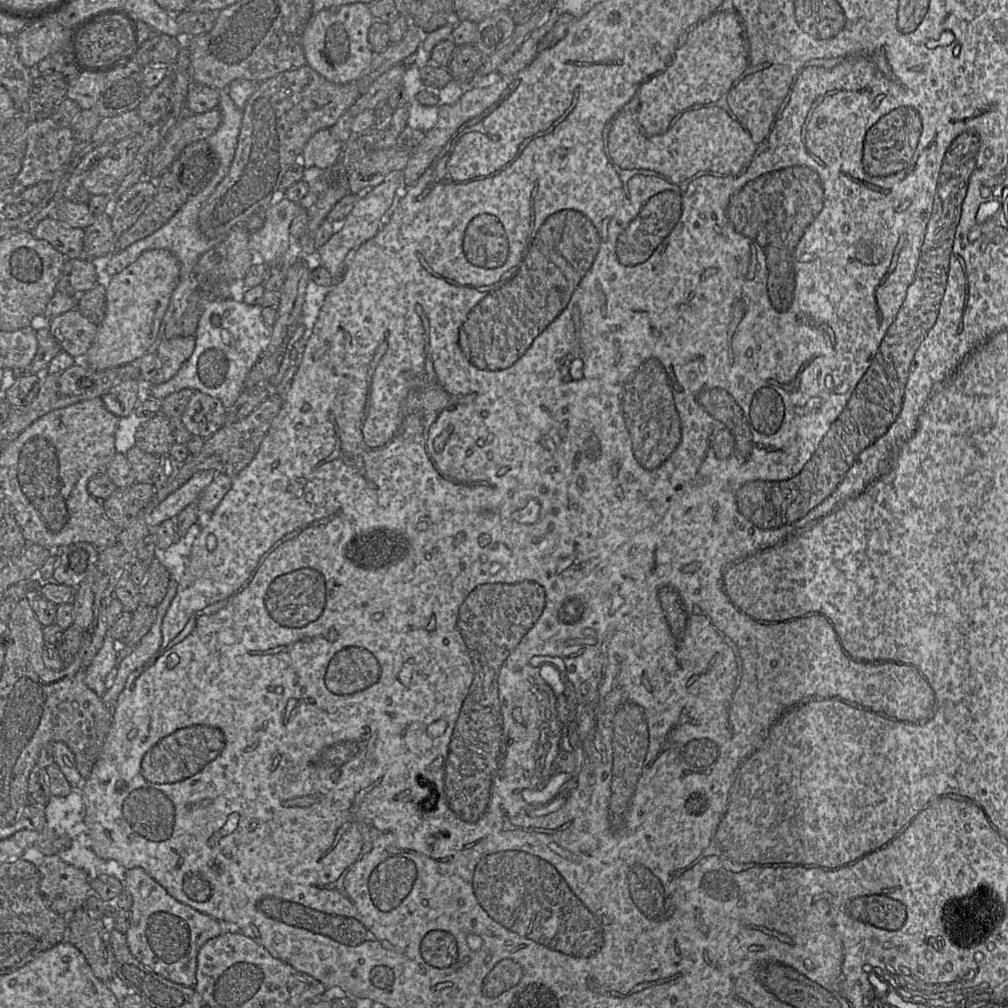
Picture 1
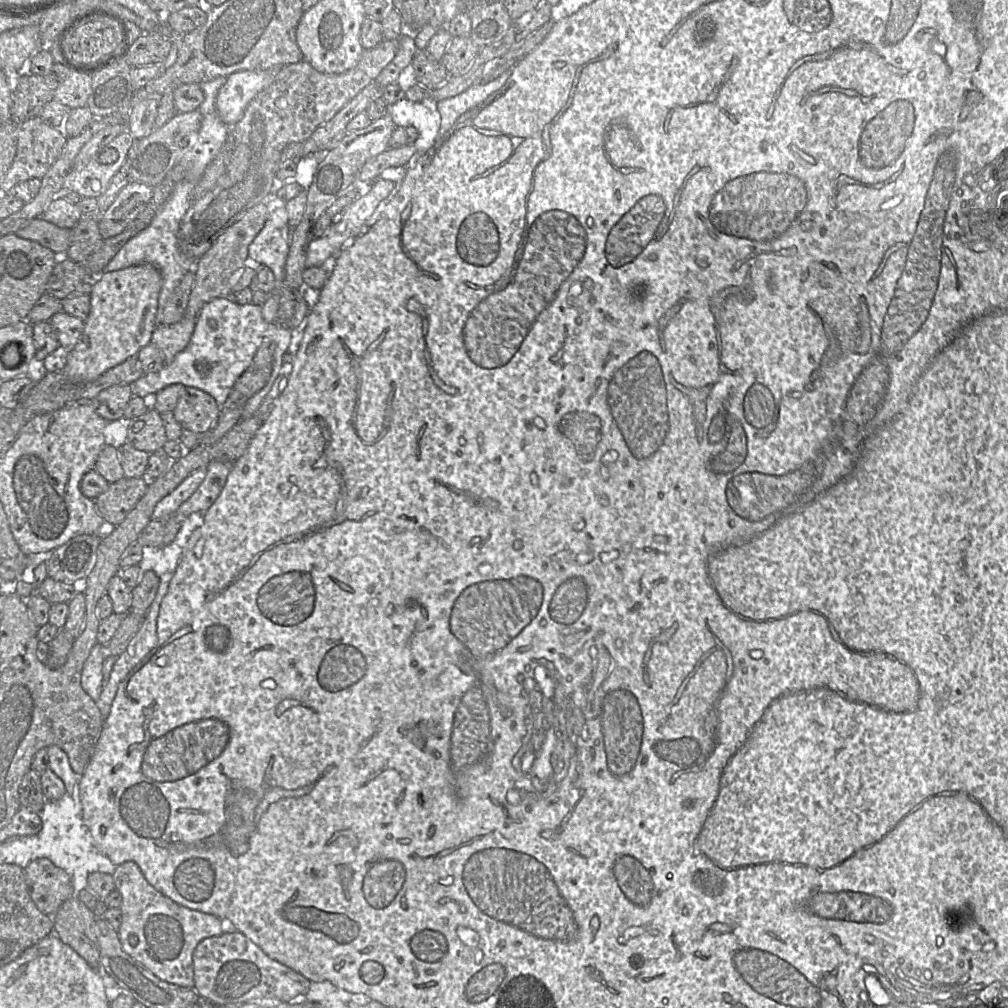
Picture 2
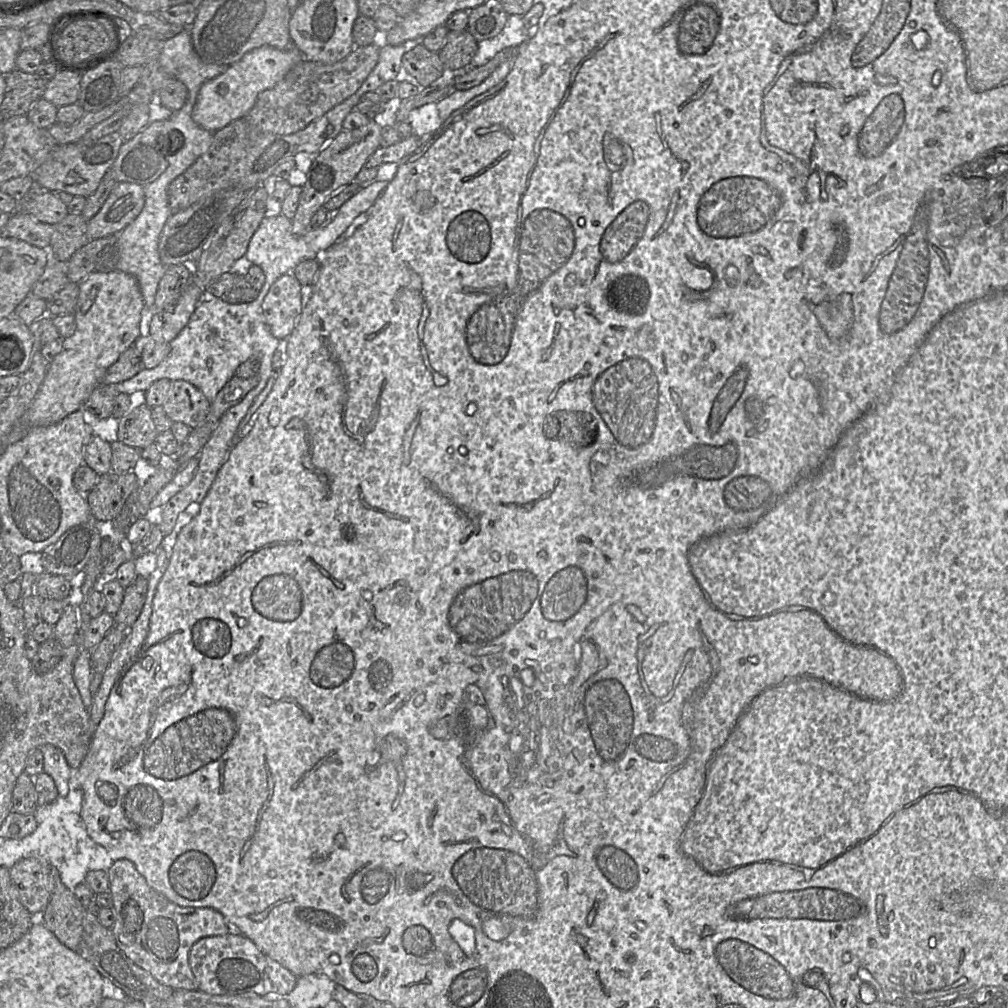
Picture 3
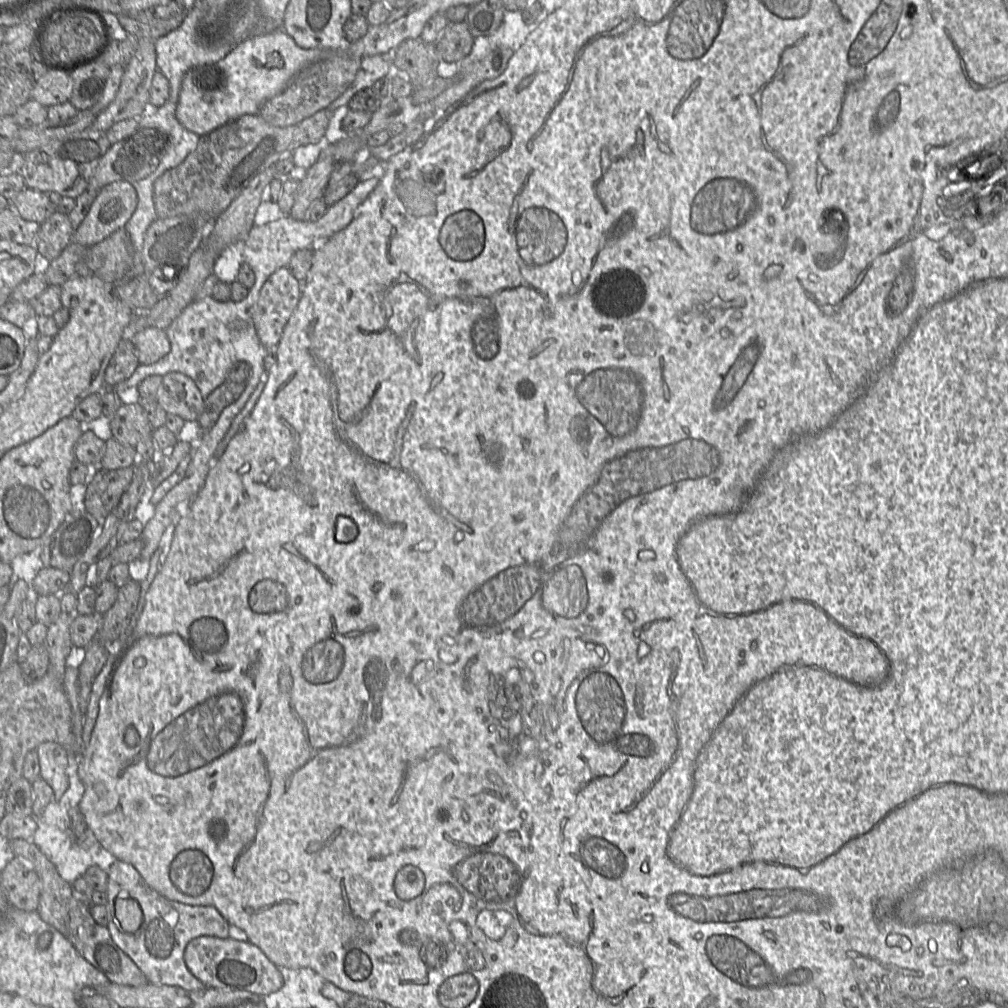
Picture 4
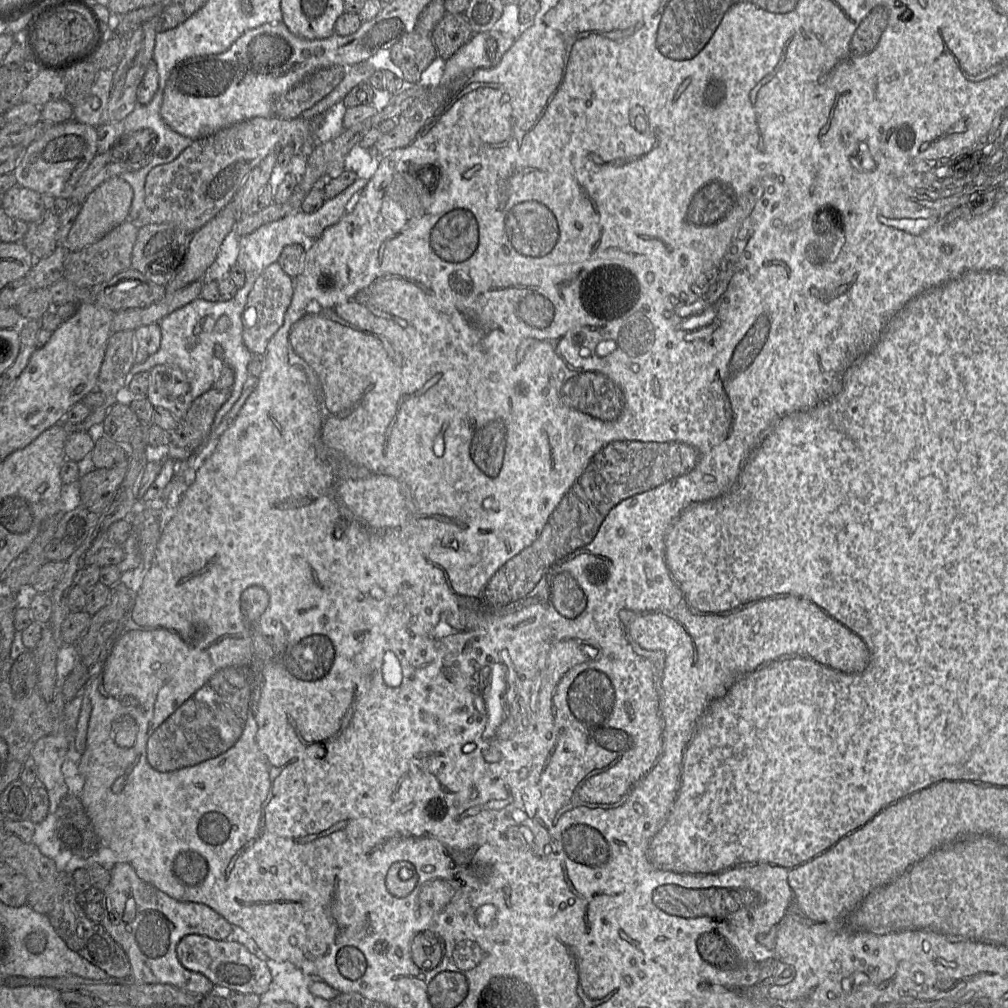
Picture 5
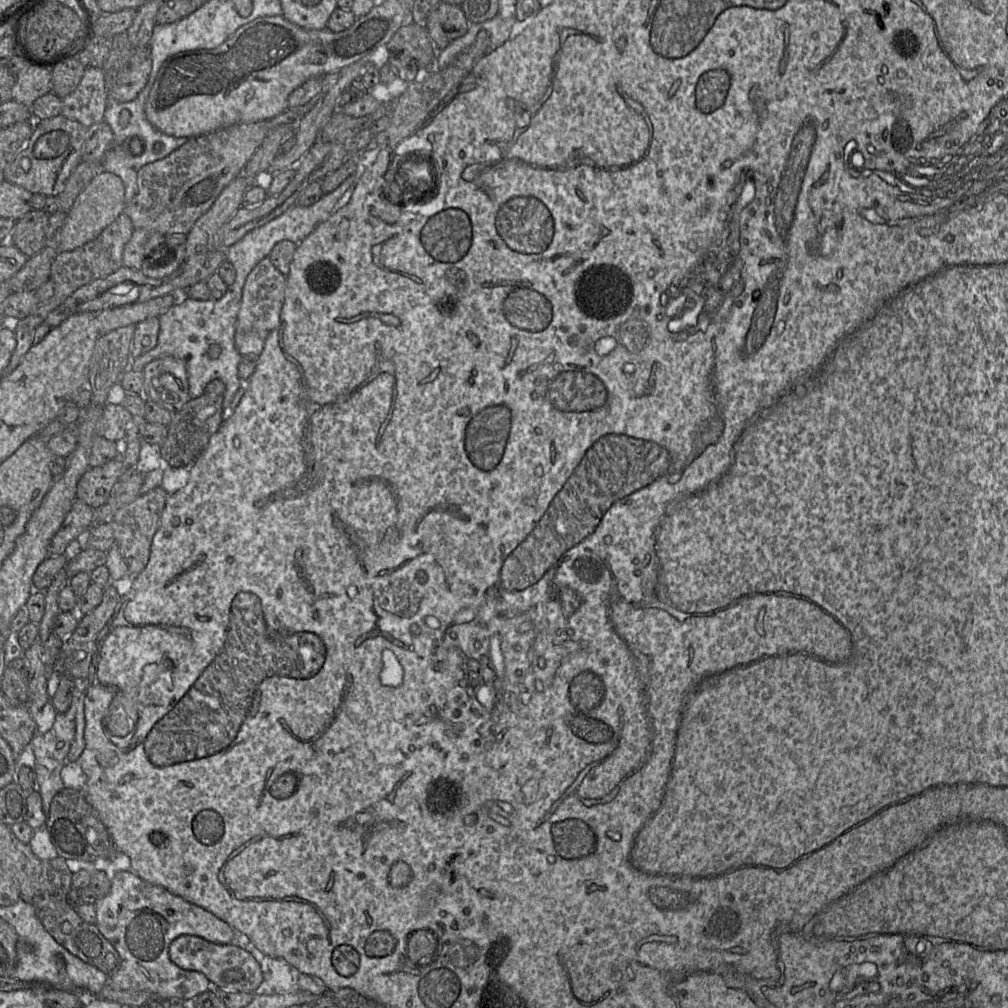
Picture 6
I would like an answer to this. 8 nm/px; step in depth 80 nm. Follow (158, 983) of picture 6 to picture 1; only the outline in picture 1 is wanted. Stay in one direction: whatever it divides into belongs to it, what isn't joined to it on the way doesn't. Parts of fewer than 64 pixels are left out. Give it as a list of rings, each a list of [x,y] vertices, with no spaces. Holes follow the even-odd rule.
[[[141,868],[127,869],[122,880],[132,897],[131,923],[125,933],[132,955],[160,976],[186,987],[196,984],[197,956],[210,939],[223,934],[220,922],[181,903]]]

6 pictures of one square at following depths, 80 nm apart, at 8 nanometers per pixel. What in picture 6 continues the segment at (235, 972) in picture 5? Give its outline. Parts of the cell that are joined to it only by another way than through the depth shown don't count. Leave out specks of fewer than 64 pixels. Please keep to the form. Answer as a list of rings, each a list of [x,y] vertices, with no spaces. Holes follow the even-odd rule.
[[[184,934],[171,942],[169,956],[178,967],[203,973],[214,986],[226,992],[254,993],[263,981],[260,963],[249,952],[232,944],[217,944]]]

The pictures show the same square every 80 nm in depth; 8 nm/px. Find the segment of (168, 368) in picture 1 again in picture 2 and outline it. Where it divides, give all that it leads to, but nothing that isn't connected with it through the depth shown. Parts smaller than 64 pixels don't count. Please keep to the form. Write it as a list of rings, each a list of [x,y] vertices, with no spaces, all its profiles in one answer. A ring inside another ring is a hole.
[[[183,317],[174,324],[157,325],[152,333],[151,343],[162,353],[164,364],[171,363],[190,342],[196,319]]]

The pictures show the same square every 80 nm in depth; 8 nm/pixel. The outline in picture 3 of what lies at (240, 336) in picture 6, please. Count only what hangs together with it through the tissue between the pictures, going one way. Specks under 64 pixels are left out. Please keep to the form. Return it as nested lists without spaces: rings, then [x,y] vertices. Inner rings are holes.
[[[292,273],[279,277],[262,302],[262,311],[270,333],[279,341],[292,333],[303,304],[301,284]]]

